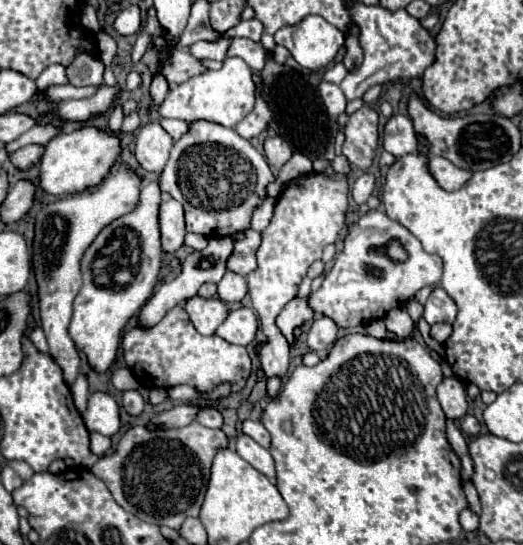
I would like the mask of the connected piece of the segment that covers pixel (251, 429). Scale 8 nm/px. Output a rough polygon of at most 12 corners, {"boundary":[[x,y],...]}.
{"boundary":[[241,422],[241,432],[263,448],[269,448],[269,434],[261,422]]}

